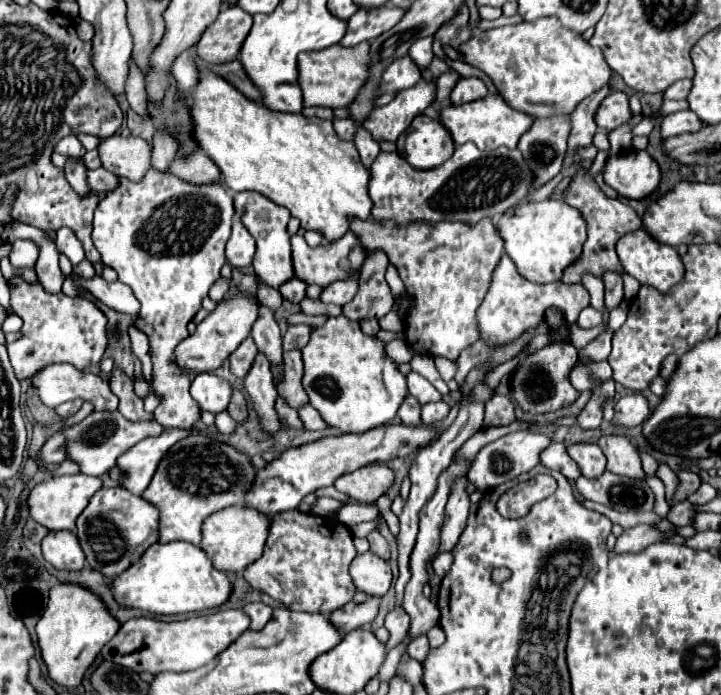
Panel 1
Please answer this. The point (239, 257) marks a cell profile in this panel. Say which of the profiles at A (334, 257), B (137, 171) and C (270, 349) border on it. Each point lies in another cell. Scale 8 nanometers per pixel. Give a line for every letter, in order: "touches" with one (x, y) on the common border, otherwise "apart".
A: apart
B: apart
C: apart

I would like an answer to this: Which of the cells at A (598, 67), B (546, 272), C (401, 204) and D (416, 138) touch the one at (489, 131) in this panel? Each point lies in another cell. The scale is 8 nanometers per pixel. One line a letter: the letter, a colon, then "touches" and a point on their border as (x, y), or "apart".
A: touches (515, 108)
B: apart
C: touches (485, 150)
D: touches (448, 131)

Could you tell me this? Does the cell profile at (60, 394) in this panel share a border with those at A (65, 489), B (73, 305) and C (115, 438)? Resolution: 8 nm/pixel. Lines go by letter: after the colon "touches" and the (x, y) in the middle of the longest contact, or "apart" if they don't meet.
A: apart
B: touches (58, 362)
C: touches (105, 411)

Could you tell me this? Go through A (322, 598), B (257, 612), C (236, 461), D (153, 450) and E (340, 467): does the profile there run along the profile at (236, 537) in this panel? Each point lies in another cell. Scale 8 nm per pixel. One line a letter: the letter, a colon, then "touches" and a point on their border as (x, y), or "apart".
A: touches (262, 548)
B: apart
C: touches (212, 514)
D: apart
E: touches (256, 510)

